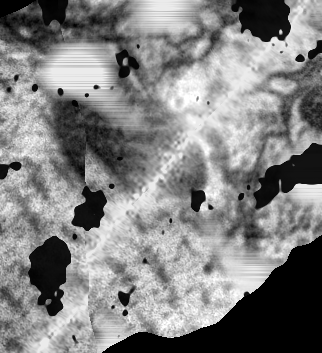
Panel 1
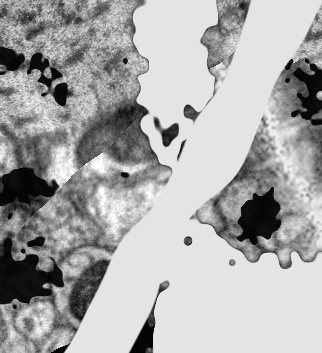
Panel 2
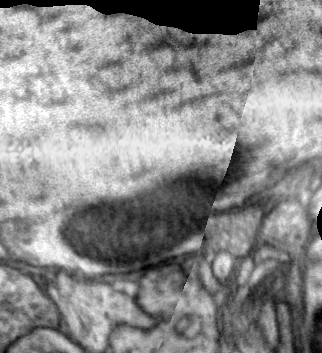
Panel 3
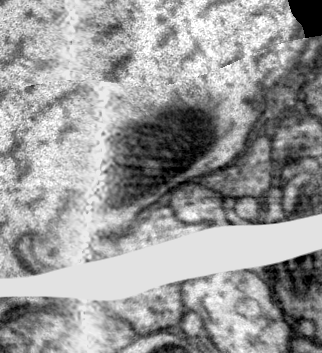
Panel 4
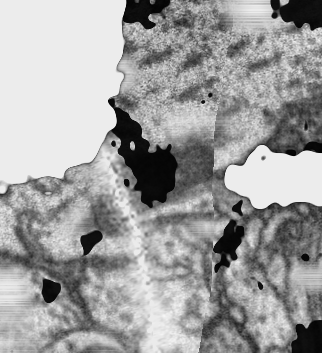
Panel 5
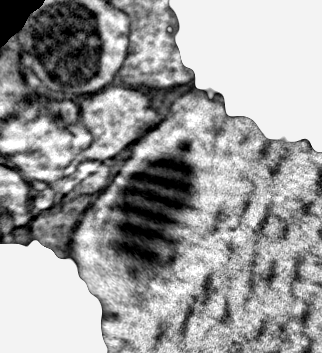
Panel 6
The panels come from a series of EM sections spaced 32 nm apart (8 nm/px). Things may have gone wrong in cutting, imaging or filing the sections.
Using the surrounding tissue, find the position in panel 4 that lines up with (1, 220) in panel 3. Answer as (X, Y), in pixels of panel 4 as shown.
(16, 242)

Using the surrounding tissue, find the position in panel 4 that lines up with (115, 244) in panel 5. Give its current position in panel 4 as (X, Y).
(115, 215)

